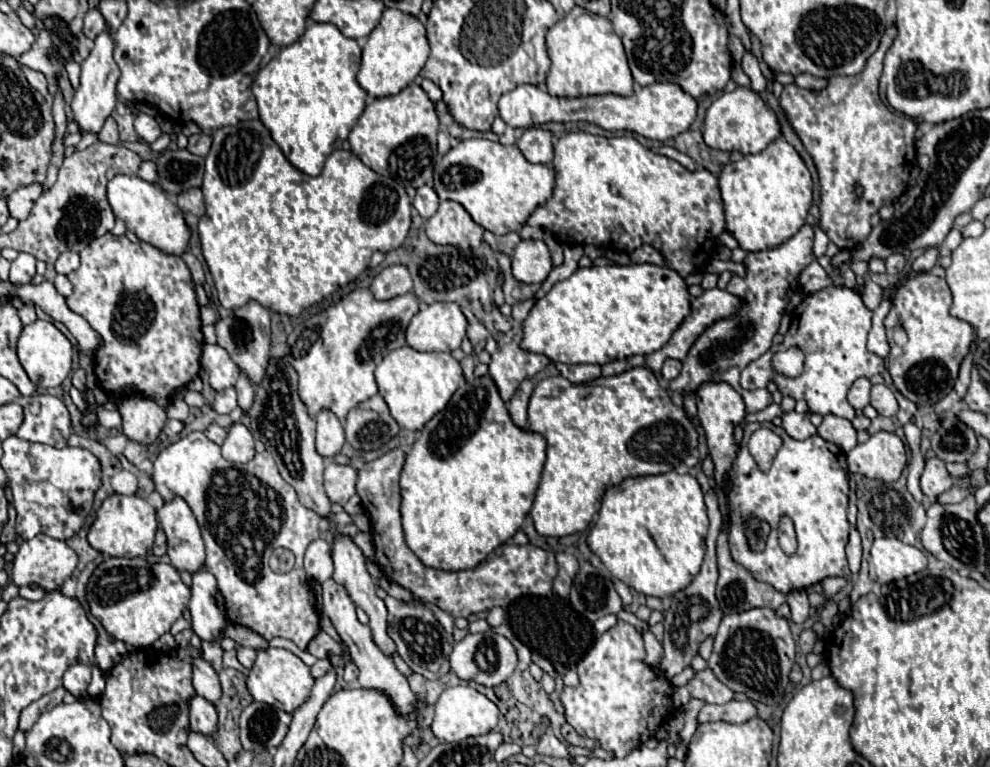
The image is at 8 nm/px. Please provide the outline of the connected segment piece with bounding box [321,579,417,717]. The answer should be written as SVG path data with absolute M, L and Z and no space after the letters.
M327 579L321 587L323 587L323 607L325 607L325 615L333 621L337 633L341 635L341 639L343 639L345 645L349 647L349 653L351 653L351 657L353 657L353 663L359 667L359 677L357 677L359 685L361 685L363 689L377 689L377 691L381 691L383 695L387 695L401 717L413 715L413 713L417 711L417 699L415 699L415 695L413 695L413 691L411 691L407 679L397 671L393 659L385 657L385 655L379 651L379 647L373 643L369 627L363 627L363 625L359 623L359 619L357 619L357 615L355 615L355 605L353 605L353 601L349 599L347 591L343 591L343 587L339 587L333 579Z

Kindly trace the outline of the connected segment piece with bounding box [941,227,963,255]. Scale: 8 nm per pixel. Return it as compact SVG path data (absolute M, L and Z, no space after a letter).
M953 227L953 229L949 231L949 235L947 235L947 239L945 239L943 245L941 245L941 255L951 255L951 251L953 251L961 241L963 241L961 231Z

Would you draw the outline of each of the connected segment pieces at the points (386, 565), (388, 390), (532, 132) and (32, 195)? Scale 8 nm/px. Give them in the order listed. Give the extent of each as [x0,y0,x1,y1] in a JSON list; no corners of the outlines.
[[357,449,557,617],[375,345,463,431],[517,127,553,165],[7,183,43,219]]

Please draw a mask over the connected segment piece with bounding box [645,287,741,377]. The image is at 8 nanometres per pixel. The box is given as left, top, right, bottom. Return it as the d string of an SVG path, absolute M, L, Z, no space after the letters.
M717 287L703 291L699 297L695 297L695 299L691 301L691 313L689 313L689 315L683 319L683 323L675 329L675 333L671 335L671 339L669 339L659 351L655 351L655 353L651 353L651 355L645 357L645 367L651 369L657 377L661 377L661 367L663 367L663 361L665 361L665 359L683 359L683 357L687 355L689 347L693 345L693 341L703 333L703 329L705 329L707 325L711 325L713 321L717 321L717 319L721 319L721 317L729 317L739 305L741 305L741 299L739 299L739 297L735 297L735 295L727 293L727 291L721 291L721 289L717 289Z

